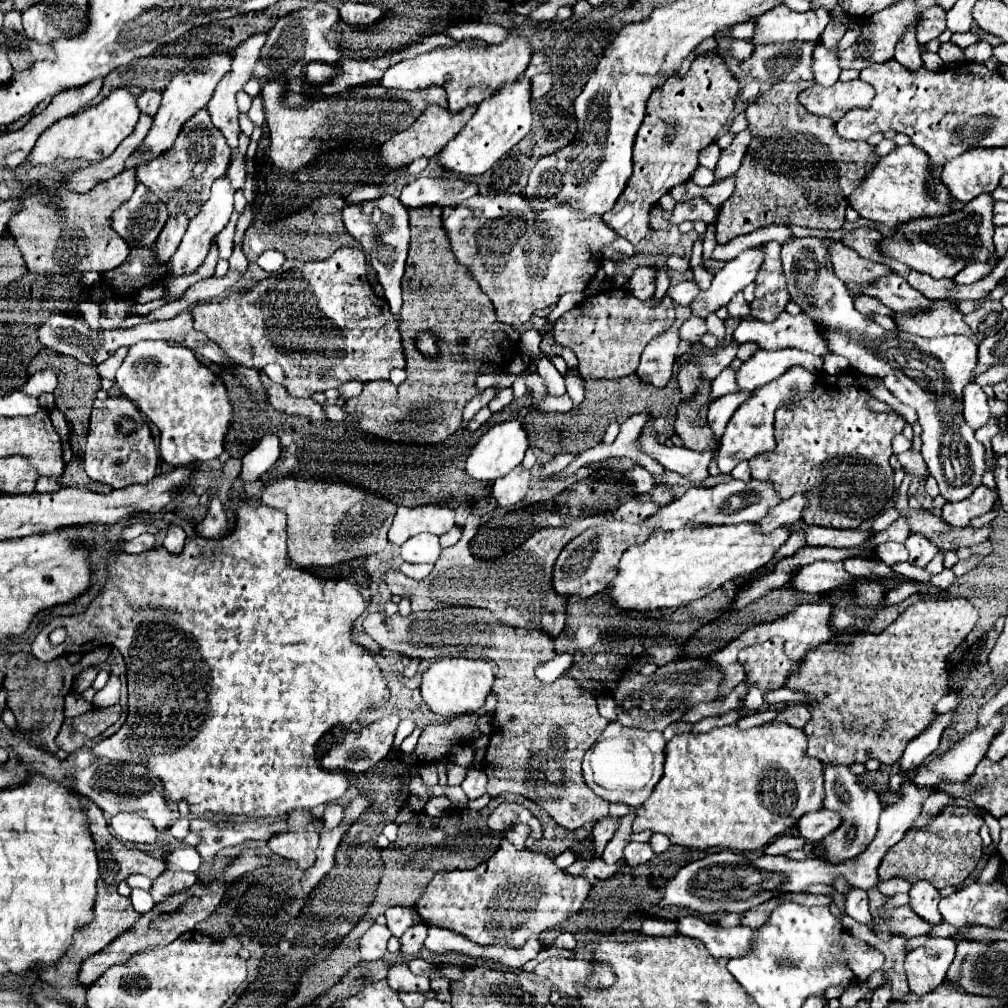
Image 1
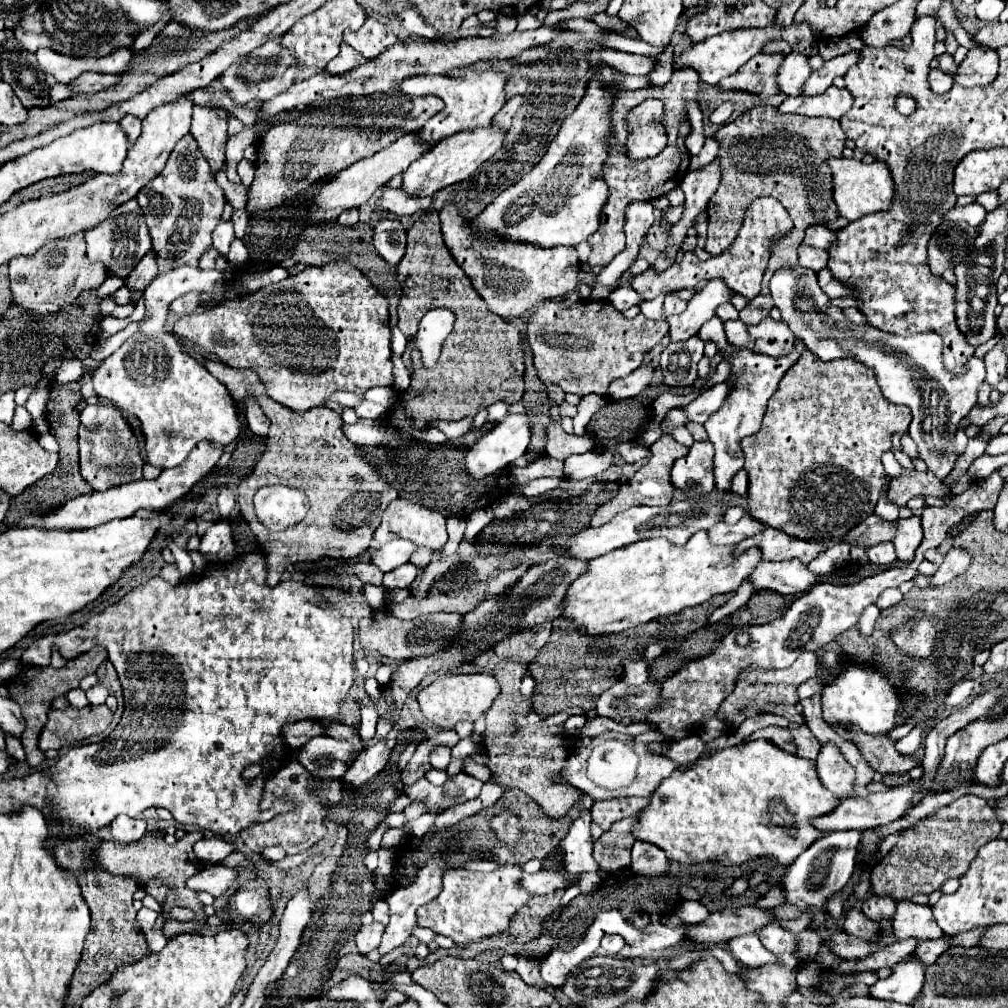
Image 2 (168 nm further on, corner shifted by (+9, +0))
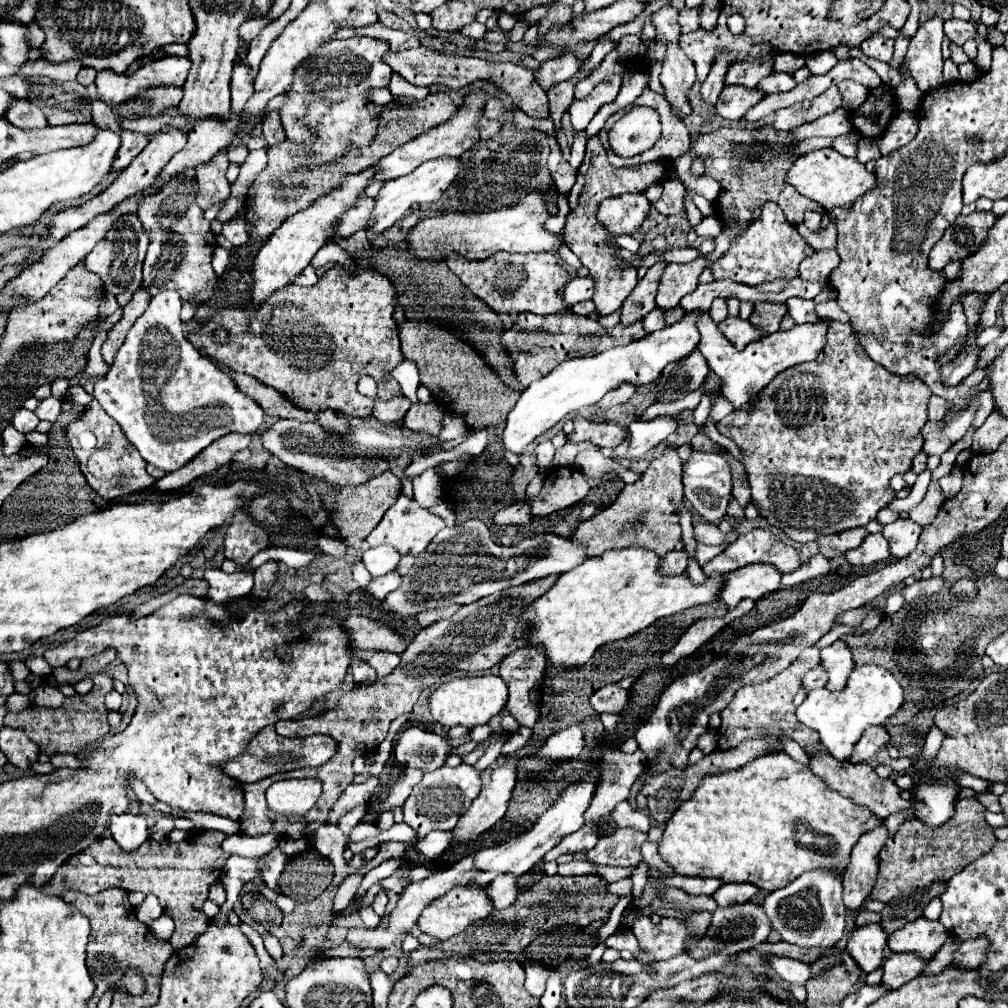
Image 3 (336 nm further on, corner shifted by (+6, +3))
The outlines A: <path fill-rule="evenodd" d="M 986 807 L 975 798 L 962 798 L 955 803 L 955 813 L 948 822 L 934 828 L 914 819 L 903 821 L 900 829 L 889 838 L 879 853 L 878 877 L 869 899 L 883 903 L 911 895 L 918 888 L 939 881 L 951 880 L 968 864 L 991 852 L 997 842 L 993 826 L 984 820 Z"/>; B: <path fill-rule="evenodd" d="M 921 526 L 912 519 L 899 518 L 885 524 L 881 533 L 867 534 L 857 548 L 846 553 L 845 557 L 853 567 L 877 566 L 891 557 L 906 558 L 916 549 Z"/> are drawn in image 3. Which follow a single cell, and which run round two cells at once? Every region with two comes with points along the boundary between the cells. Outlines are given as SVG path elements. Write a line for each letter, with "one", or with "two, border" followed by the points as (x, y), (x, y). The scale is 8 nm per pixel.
A: one
B: two, border (881, 532), (881, 535), (887, 541), (888, 551), (891, 556)

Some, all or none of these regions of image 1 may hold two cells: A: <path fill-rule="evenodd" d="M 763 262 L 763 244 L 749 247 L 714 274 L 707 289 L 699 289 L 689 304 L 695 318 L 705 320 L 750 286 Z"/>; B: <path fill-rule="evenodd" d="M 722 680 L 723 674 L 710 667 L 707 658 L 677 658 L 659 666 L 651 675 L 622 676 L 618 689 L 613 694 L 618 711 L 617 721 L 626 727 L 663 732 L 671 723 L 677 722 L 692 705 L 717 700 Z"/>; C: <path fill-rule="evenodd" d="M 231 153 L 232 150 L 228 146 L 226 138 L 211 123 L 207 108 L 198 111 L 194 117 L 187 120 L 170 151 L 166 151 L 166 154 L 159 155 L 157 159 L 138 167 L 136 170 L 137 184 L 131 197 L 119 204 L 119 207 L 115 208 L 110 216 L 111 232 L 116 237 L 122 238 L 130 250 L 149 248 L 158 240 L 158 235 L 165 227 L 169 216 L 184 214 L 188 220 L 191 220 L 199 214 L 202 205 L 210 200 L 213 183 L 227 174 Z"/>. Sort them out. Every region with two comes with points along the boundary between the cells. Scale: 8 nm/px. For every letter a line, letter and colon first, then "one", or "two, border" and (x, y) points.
A: one
B: one
C: two, border (137, 182), (141, 182), (164, 204), (169, 215)

